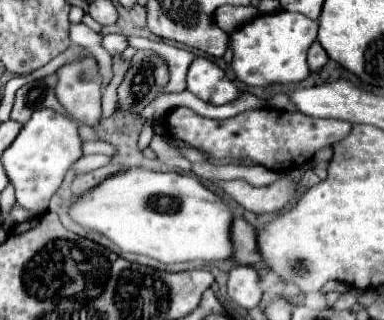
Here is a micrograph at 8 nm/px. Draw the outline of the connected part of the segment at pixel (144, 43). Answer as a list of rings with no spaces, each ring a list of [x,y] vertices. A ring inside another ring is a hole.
[[[130,37],[130,45],[136,47],[136,49],[150,49],[164,59],[164,63],[168,65],[168,71],[170,71],[170,81],[164,87],[164,91],[180,93],[180,91],[186,89],[186,73],[188,73],[192,59],[194,59],[192,51],[172,47],[172,45],[166,45],[166,43],[148,41],[148,39],[142,39],[142,37]]]

